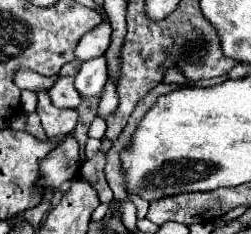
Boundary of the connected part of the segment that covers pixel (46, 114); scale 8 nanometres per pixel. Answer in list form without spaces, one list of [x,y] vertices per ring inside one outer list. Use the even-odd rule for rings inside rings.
[[[38,92],[36,112],[42,120],[42,128],[46,130],[46,134],[50,138],[72,134],[74,128],[76,128],[76,118],[78,118],[76,110],[54,108],[54,104],[50,104],[50,96],[46,92]]]

